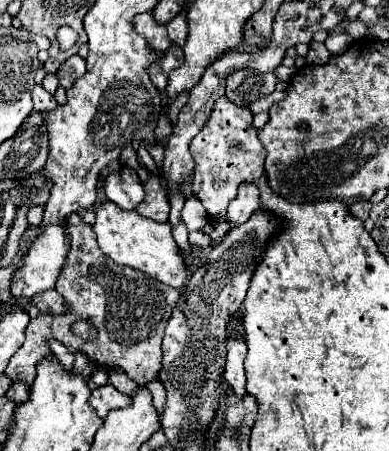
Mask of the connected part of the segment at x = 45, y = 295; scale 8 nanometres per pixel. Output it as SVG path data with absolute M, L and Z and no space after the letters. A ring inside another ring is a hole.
M47 289L43 293L37 293L31 301L41 313L63 313L65 311L63 297L59 297L59 293L55 289Z

